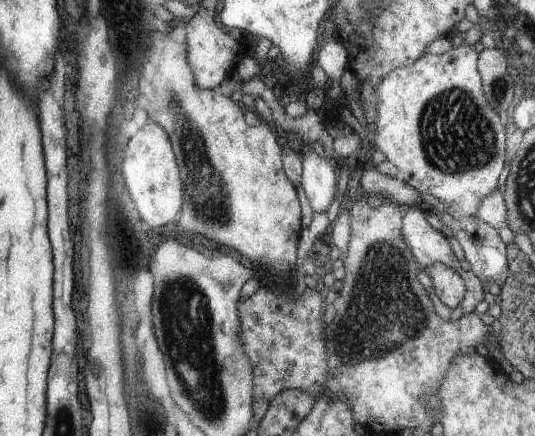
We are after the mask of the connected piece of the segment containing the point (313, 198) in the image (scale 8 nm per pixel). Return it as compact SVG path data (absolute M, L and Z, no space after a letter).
M302 142L301 187L307 196L309 205L315 213L327 211L329 203L334 201L335 173L323 159L311 152L308 142Z

